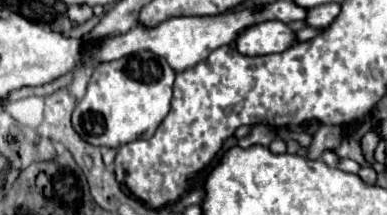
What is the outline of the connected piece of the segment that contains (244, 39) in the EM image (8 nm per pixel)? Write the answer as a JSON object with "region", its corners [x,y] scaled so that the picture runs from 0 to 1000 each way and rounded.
{"region":[[[695,98],[695,107],[638,126],[612,172],[612,237],[623,256],[664,265],[664,256],[731,247],[762,200],[767,200],[767,163],[747,116],[726,98]]]}

